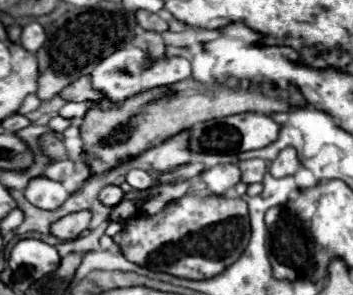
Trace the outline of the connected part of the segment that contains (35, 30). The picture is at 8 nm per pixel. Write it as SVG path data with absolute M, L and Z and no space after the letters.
M37 21L25 25L19 43L27 51L37 51L41 47L41 43L45 43L45 31L43 31L43 27Z

